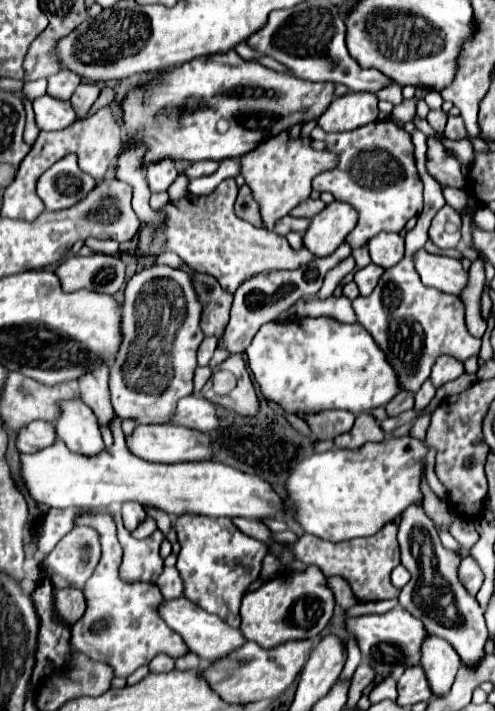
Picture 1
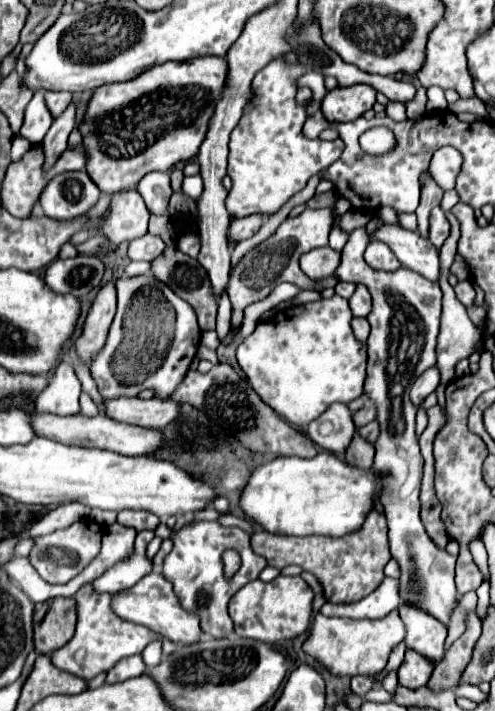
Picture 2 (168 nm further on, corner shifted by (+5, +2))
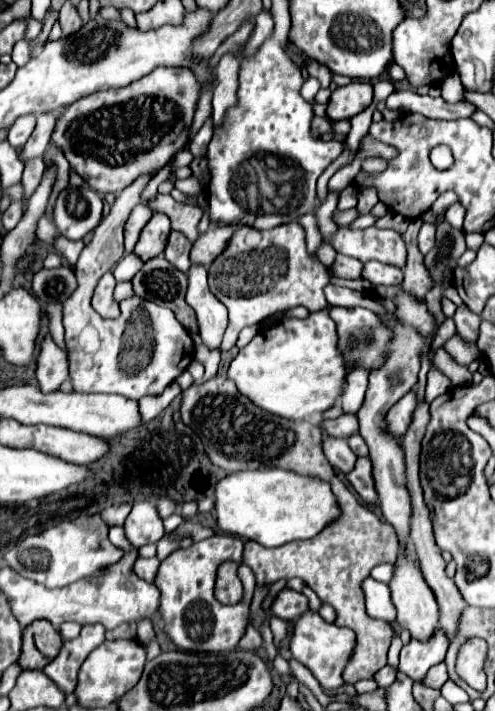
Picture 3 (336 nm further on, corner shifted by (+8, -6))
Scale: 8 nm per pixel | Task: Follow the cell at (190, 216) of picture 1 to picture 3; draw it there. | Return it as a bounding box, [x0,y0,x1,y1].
[331,254,363,280]

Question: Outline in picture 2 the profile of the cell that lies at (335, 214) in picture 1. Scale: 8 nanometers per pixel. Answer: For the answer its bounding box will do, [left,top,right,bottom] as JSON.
[228,208,338,334]

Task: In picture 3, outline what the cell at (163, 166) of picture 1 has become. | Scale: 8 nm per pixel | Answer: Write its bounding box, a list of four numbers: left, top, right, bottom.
[135,210,171,260]

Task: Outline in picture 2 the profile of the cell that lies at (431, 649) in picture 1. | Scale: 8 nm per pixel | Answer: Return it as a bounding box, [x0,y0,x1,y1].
[400,604,446,662]

